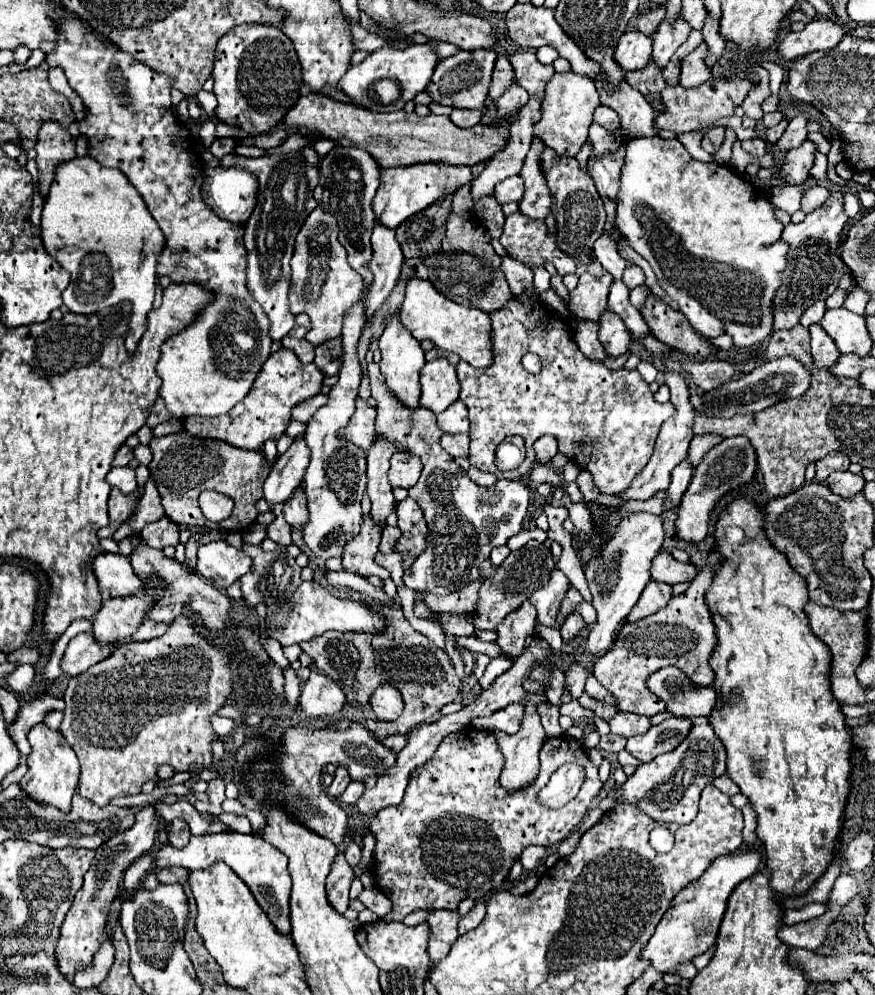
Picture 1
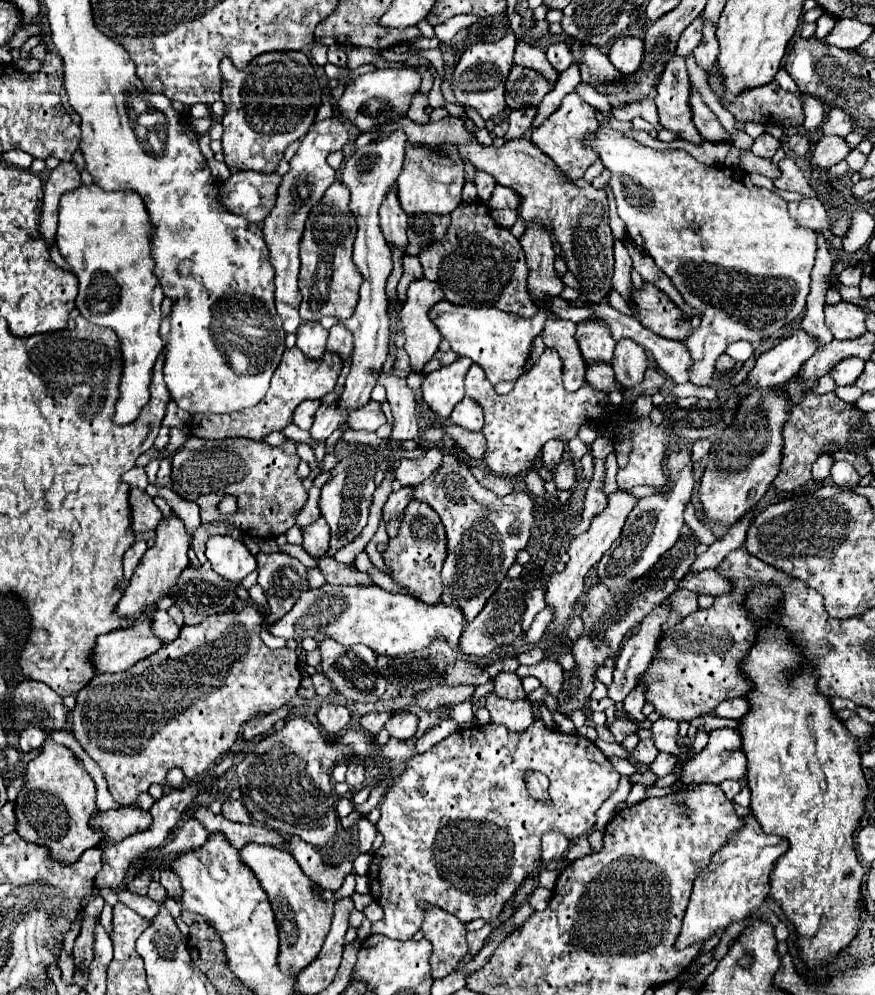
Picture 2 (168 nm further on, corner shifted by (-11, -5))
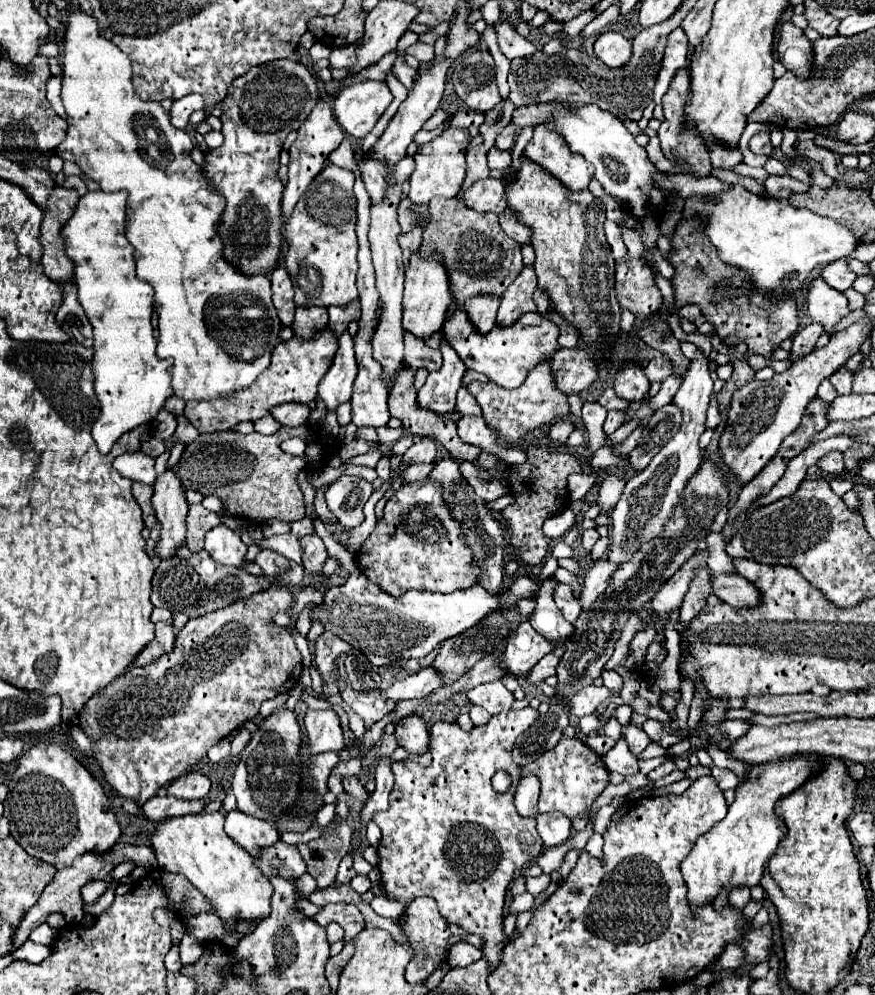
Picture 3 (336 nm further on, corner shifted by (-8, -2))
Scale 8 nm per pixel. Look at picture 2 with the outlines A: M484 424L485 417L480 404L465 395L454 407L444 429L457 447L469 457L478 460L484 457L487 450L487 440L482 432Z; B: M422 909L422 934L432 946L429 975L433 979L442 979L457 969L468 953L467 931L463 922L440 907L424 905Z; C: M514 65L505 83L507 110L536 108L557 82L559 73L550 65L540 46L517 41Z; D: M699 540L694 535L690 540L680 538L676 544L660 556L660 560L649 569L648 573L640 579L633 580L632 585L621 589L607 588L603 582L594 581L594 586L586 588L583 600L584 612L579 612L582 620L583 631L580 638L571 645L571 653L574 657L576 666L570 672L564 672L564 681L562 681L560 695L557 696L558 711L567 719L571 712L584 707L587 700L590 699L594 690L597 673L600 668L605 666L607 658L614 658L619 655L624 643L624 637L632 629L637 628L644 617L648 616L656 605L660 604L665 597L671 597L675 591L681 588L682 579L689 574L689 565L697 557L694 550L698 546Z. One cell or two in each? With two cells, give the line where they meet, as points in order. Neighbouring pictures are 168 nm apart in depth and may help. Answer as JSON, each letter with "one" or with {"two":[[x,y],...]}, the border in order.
{"A":{"two":[[448,422],[466,427],[471,431],[481,431]]},"B":"one","C":{"two":[[514,65],[534,68],[553,83]]},"D":"one"}

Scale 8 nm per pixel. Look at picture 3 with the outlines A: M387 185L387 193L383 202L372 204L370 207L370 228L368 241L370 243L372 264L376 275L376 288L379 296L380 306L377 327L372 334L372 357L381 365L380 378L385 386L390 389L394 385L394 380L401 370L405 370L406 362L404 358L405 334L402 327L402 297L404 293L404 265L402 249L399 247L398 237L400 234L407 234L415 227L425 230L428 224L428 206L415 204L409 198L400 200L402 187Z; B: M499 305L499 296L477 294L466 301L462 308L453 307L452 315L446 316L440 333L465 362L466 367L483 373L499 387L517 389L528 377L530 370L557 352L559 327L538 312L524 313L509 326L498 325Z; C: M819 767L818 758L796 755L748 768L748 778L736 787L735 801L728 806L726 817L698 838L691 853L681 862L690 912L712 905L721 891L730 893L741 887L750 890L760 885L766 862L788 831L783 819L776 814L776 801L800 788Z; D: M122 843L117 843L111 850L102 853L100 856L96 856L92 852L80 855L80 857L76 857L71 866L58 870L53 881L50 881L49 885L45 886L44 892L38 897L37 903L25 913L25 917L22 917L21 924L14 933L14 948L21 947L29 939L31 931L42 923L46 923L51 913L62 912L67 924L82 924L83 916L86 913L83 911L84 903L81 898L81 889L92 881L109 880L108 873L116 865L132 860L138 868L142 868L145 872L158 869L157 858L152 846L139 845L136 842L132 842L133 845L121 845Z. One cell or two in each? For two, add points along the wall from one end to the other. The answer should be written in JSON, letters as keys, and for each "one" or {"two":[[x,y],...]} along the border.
{"A":{"two":[[400,200],[397,205],[397,222],[400,233]]},"B":{"two":[[463,308],[465,314],[480,332],[486,333],[495,323]]},"C":"one","D":"one"}

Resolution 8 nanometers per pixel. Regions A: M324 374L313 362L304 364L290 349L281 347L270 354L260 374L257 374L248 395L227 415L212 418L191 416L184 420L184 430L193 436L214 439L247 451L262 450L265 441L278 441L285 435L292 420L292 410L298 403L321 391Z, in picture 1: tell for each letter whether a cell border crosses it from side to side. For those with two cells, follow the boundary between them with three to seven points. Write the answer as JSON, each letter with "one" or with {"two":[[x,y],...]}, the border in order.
{"A":"one"}

